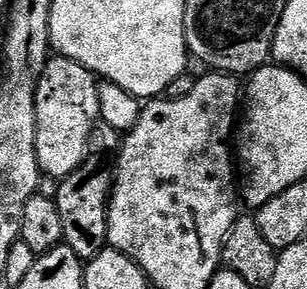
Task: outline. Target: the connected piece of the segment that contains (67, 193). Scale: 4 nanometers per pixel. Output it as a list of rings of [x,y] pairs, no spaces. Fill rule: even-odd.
[[[93,156],[86,157],[80,170],[71,176],[60,179],[61,187],[56,196],[59,216],[63,216],[64,245],[70,246],[82,260],[94,258],[97,253],[106,249],[109,241],[109,195],[113,193],[113,174],[97,174],[97,162]]]

